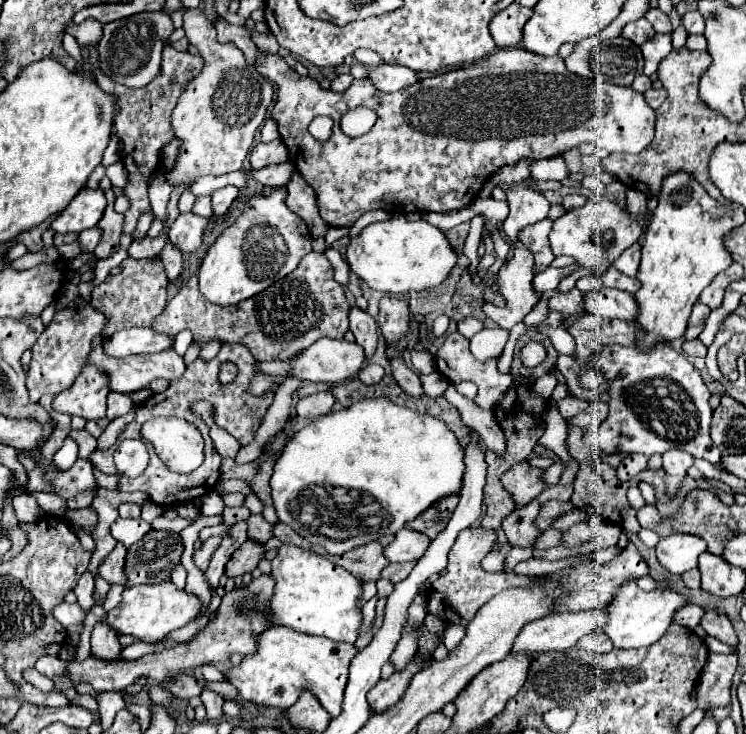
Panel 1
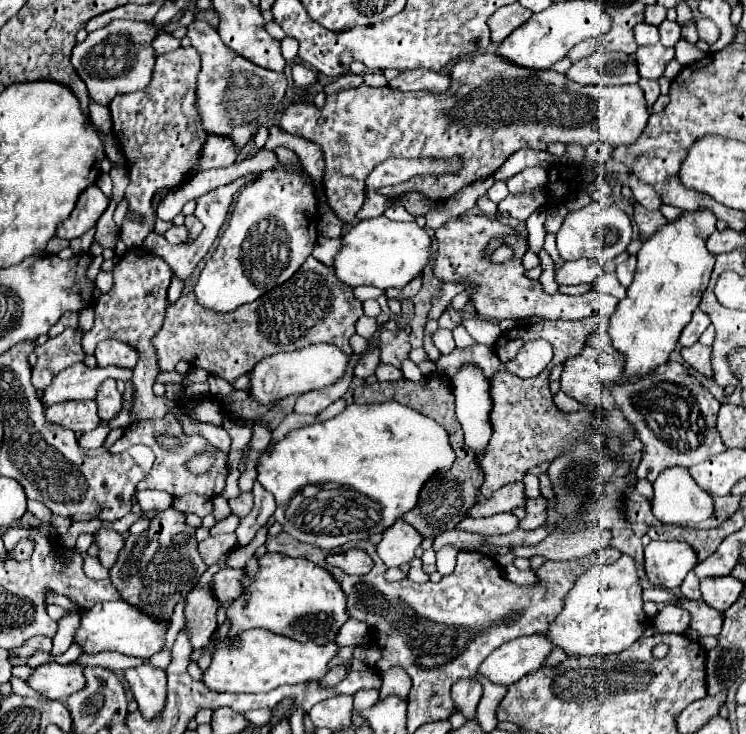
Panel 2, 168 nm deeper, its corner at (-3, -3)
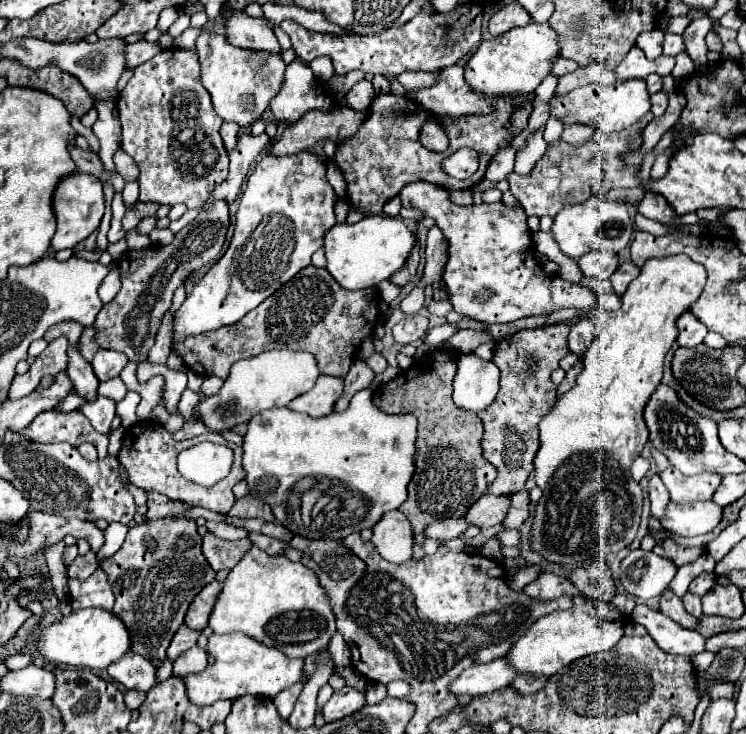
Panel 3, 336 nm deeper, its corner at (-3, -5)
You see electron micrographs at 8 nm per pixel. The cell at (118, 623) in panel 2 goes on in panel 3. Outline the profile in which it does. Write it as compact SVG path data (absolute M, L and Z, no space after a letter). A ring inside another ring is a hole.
M84 608L84 610L72 610L58 622L38 630L34 636L34 646L42 654L42 658L48 660L50 664L102 670L130 650L130 638L126 634L126 626L122 626L122 620L118 620L112 612L98 608Z

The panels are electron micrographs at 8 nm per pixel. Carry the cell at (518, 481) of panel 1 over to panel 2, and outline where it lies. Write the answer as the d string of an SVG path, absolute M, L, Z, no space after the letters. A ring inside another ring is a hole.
M510 482L506 484L502 490L494 492L494 496L490 500L486 500L484 504L478 502L472 510L470 516L474 518L482 518L482 516L492 516L498 512L512 512L518 506L526 504L526 494L524 494L524 482Z

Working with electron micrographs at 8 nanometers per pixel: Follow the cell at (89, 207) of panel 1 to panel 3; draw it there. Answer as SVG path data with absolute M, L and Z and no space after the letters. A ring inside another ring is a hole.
M74 172L66 178L62 178L52 194L52 208L56 216L56 234L52 238L52 248L64 250L64 248L74 248L78 242L88 238L98 226L104 216L104 192L102 192L102 182L84 172Z

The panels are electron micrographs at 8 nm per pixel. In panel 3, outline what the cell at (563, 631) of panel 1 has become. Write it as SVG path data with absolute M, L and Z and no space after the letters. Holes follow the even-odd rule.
M502 658L482 664L482 666L472 666L468 670L464 670L452 684L450 684L450 694L458 696L482 696L482 694L490 694L496 692L500 688L510 686L514 680L514 674L510 674L510 670L506 670L506 662L502 662Z

